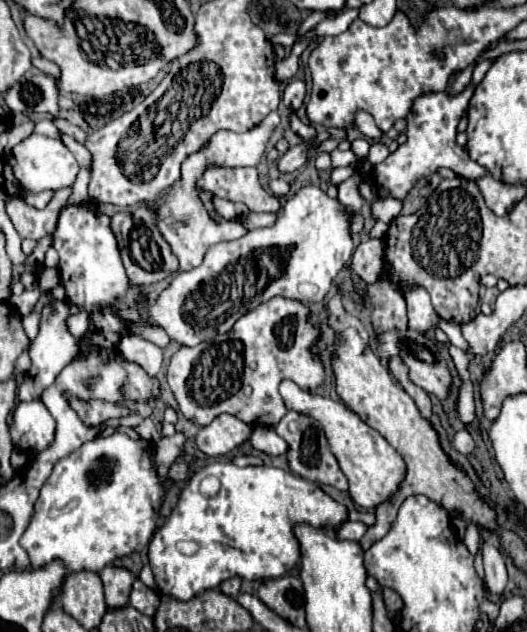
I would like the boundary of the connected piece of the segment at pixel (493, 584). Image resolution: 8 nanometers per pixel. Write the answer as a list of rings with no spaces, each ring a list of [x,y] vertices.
[[[484,543],[482,545],[482,557],[484,557],[484,571],[486,571],[486,577],[484,577],[486,589],[492,595],[502,595],[506,581],[508,581],[502,553],[496,547],[492,547],[490,543]]]

